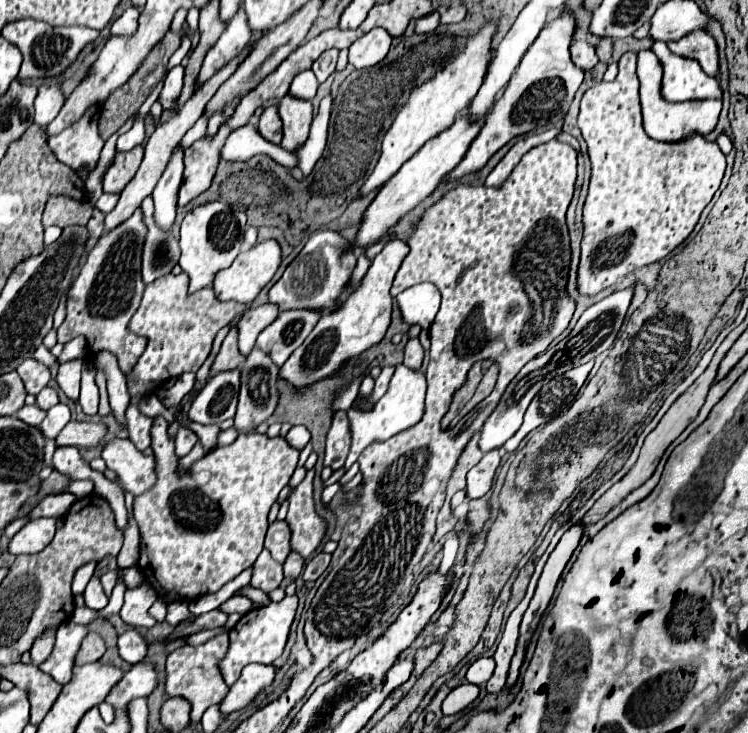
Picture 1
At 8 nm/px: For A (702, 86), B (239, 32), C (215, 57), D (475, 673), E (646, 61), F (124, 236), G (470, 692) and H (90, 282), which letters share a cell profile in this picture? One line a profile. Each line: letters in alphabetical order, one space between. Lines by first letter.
A
B C
D
E
F H
G

